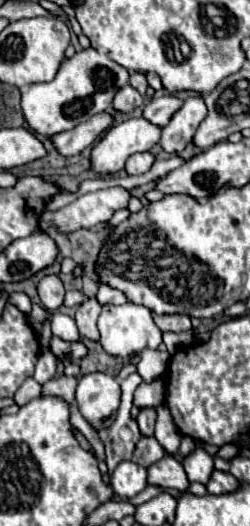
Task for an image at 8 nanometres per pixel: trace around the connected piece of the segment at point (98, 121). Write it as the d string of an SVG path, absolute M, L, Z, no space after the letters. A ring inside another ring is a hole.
M100 113L100 115L94 115L92 119L80 123L80 127L74 127L72 131L56 133L54 137L50 137L50 141L62 157L72 157L72 155L82 153L86 147L90 147L94 143L94 139L106 127L110 127L110 123L112 123L112 117L108 113Z

